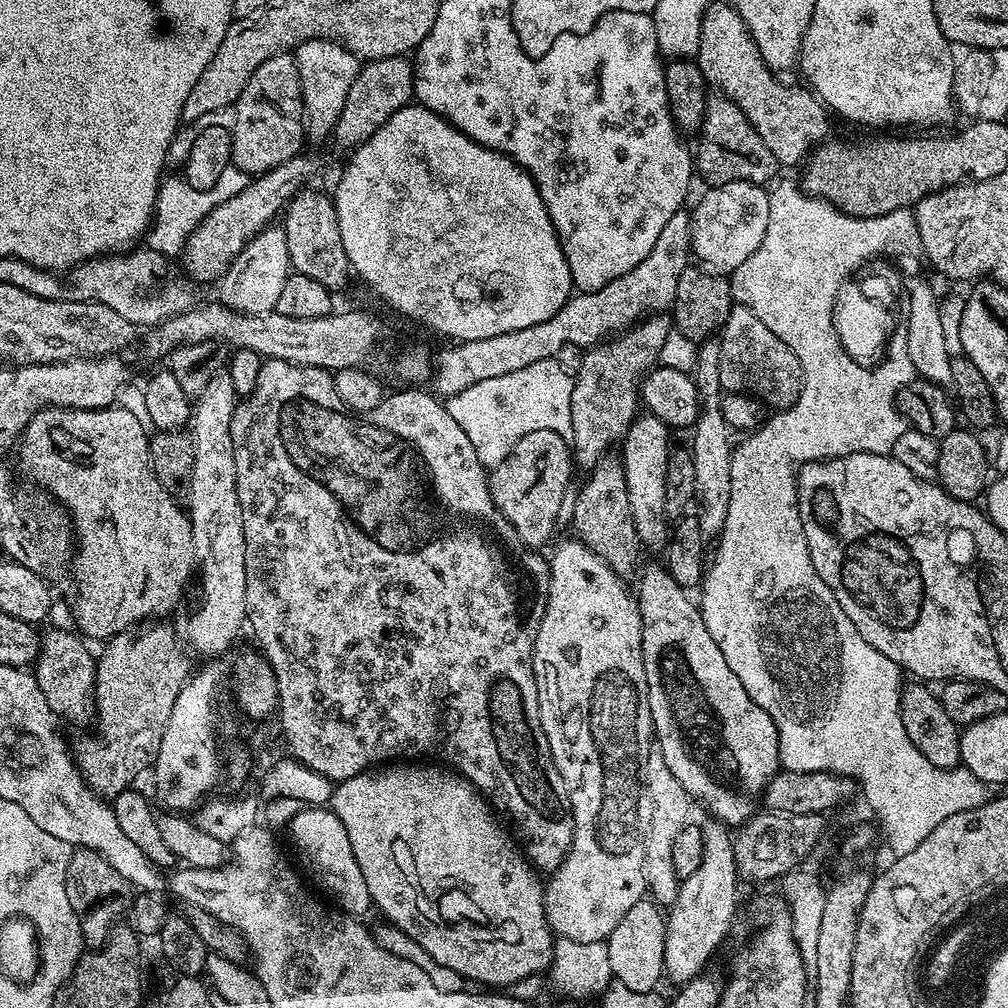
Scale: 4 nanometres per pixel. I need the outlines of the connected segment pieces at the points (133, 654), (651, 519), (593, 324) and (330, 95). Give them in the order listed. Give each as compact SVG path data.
M168 622L149 623L136 630L141 630L141 632L122 630L107 641L101 647L104 649L96 656L96 694L100 740L84 740L77 748L75 745L74 759L77 768L84 774L84 781L101 798L111 798L122 794L127 788L137 783L135 780L147 768L151 769L155 765L158 754L162 750L162 738L166 734L166 726L170 726L170 714L174 714L174 702L185 684L188 683L190 673L193 671L192 664L188 661L189 653L181 637L179 640L175 630L164 623Z
M651 414L637 415L622 441L626 494L630 494L630 510L634 518L634 530L638 530L641 549L657 554L668 547L670 517L666 514L666 466L668 465L668 434L670 428Z
M681 210L666 222L662 234L658 234L658 242L654 242L654 250L650 250L634 270L622 274L622 278L614 278L614 282L602 286L602 290L569 296L554 318L538 322L538 326L526 326L526 330L510 330L510 334L494 334L494 338L465 340L448 346L452 348L442 351L434 360L432 382L436 384L435 391L451 398L474 382L514 374L514 370L522 370L534 362L559 357L559 352L571 344L579 350L587 350L631 328L649 314L671 309L678 290L678 278L682 270L690 266L691 250L692 217Z
M307 40L294 49L298 78L302 82L304 103L304 131L307 139L320 144L331 137L335 130L346 96L353 85L355 76L362 67L361 61L349 48L335 40Z

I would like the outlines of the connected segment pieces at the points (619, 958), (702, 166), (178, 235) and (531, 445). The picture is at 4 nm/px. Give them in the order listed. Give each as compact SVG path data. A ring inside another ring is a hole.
M651 898L634 902L630 910L614 926L606 941L609 948L610 970L614 980L622 982L627 989L650 992L661 979L665 979L664 951L666 950L666 934L668 925L661 905Z
M719 94L708 96L704 111L704 125L698 133L700 145L694 148L694 168L705 180L705 185L715 186L741 180L751 184L767 185L777 175L778 165L766 142L758 138L758 130L750 126L746 114L730 98ZM772 176L772 177L771 177Z
M229 166L222 170L222 178L218 178L218 182L210 186L210 190L194 190L194 186L185 182L183 175L170 176L161 179L160 189L156 192L156 208L152 211L152 222L148 225L146 244L163 256L176 258L183 253L184 244L192 231L206 218L206 214L213 212L219 204L234 198L234 194L238 194L249 184L250 177L248 173Z
M530 430L510 450L501 464L491 469L488 489L494 498L496 508L514 526L521 545L533 550L543 549L543 544L552 536L568 483L572 480L574 453L569 441L554 430Z

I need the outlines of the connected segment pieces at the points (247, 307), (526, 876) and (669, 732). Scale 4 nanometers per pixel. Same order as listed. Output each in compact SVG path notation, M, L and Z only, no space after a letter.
M269 226L232 259L232 265L220 277L219 303L233 308L241 316L267 316L275 309L278 298L282 295L282 286L286 286L289 275L286 234L283 227Z
M392 762L387 766L380 766L375 771L359 772L354 778L341 780L333 787L330 810L346 826L346 838L350 838L350 847L354 850L354 858L358 858L358 866L362 869L362 878L366 878L366 890L370 890L370 898L375 911L384 915L383 919L393 924L398 930L402 930L418 946L422 946L434 962L442 966L450 966L450 970L456 972L456 966L452 962L460 962L460 954L468 954L468 972L464 976L464 970L457 970L465 981L474 982L476 986L500 986L507 984L513 986L520 979L531 975L547 973L552 965L552 949L554 933L548 924L548 915L544 909L545 885L540 884L541 877L537 869L528 862L528 857L518 847L517 841L510 835L509 829L499 824L497 813L491 804L484 798L483 792L474 787L466 777L448 766L437 766L432 762Z
M652 564L648 569L646 569L647 567L643 569L643 572L645 571L644 577L642 577L642 572L639 577L639 580L641 579L640 592L638 591L640 617L642 618L642 658L646 670L646 686L648 687L654 740L662 758L666 758L666 766L670 770L670 774L674 774L674 778L678 778L678 782L682 782L682 786L688 791L689 797L696 802L701 800L712 811L709 813L721 824L739 826L756 815L758 805L764 795L764 787L775 778L777 772L781 771L778 730L774 726L770 714L766 714L766 710L762 710L762 706L758 706L749 698L746 694L746 686L742 686L742 682L738 682L738 674L734 674L734 670L730 670L730 665L726 663L726 658L722 658L722 650L718 650L718 642L714 642L714 638L710 638L710 630L706 630L706 622L702 618L697 601L693 597L691 600L688 597L691 595L682 586L678 586L678 582L674 582L674 578L668 572L667 567L657 564Z

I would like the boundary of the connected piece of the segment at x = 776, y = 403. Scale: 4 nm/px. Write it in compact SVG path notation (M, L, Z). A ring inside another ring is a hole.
M733 303L724 327L719 329L720 357L718 358L718 374L720 386L725 393L743 392L745 396L755 396L757 400L773 409L788 408L800 396L804 389L804 371L800 359L770 330L770 326L762 323L762 318L754 314L745 304Z

